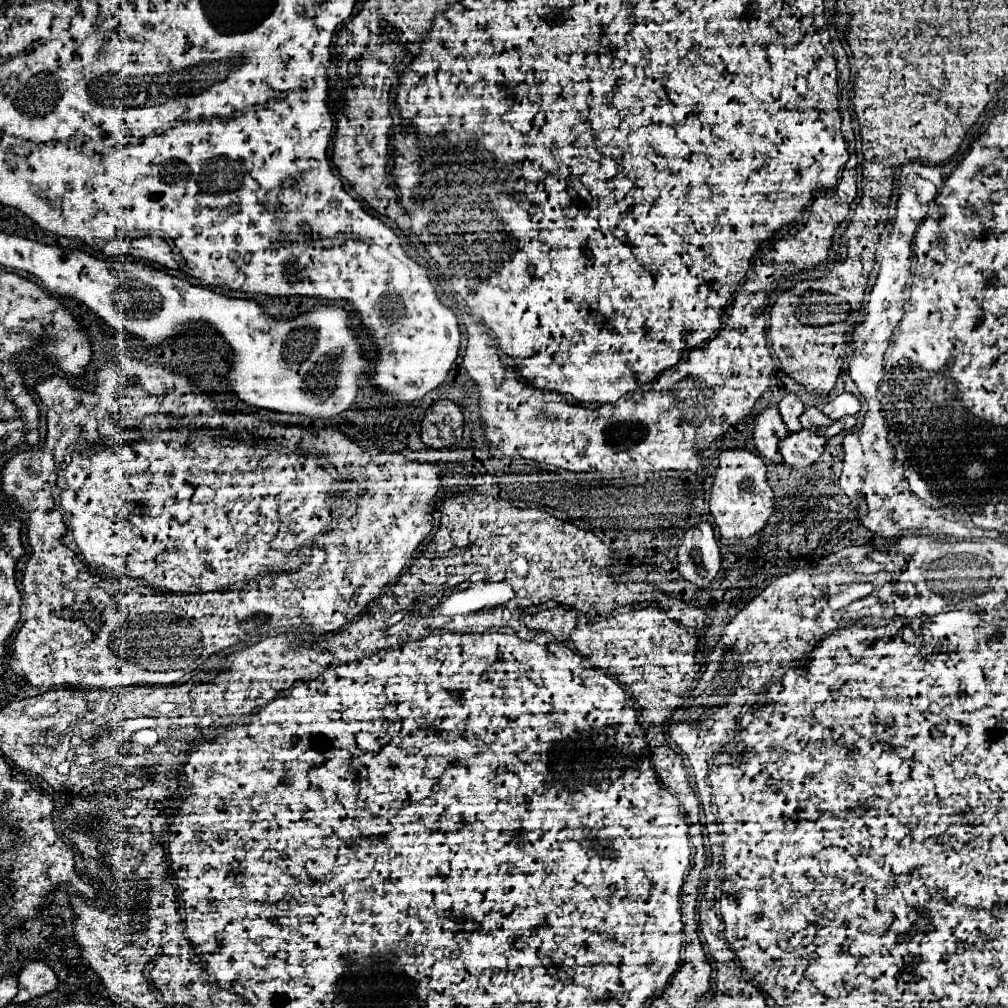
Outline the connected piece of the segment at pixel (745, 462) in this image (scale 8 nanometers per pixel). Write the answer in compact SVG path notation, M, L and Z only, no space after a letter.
M724 450L718 460L720 464L710 494L710 514L722 538L748 538L762 530L774 512L774 494L766 482L766 464L750 450Z

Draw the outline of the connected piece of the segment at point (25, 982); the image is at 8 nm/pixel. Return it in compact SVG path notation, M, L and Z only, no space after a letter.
M28 960L24 962L20 974L18 974L18 994L12 1002L20 1004L34 996L42 996L50 990L54 990L58 984L58 978L50 966L46 966L40 960Z

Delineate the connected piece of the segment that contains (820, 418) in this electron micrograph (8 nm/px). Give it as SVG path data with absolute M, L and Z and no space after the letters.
M809 407L805 410L804 414L800 416L800 422L802 422L802 426L804 426L804 428L806 428L806 426L815 426L819 428L822 426L829 426L833 421L819 408Z

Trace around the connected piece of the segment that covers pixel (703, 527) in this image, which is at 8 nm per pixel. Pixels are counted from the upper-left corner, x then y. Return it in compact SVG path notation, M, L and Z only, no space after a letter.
M708 522L688 528L678 546L678 572L696 588L706 588L720 570L720 548Z

